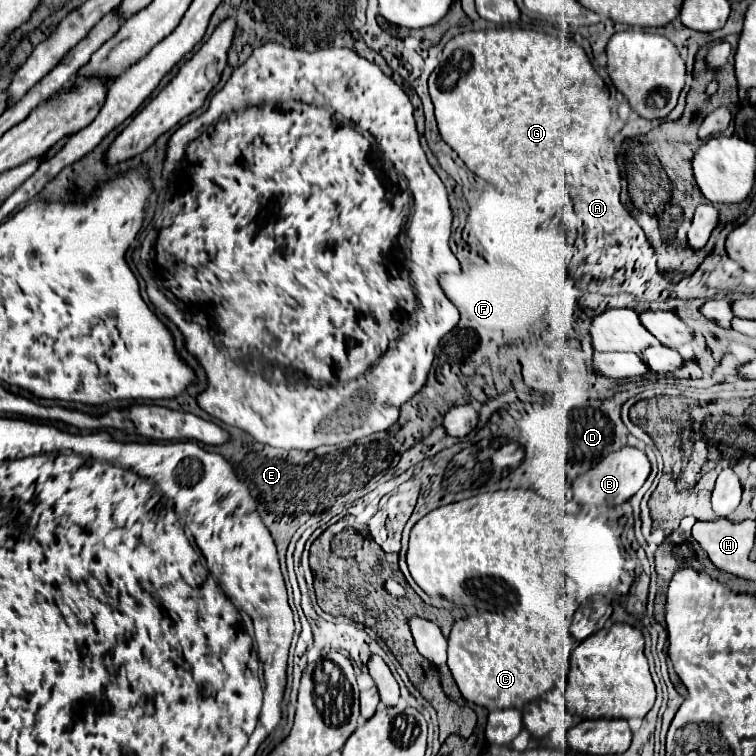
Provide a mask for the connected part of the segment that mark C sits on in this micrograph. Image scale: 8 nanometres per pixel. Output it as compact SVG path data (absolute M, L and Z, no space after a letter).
M484 613L454 623L452 633L448 637L448 669L466 701L486 709L520 709L526 703L540 697L542 693L550 691L558 681L566 677L572 649L574 639L570 635L570 617L550 619L528 613Z

